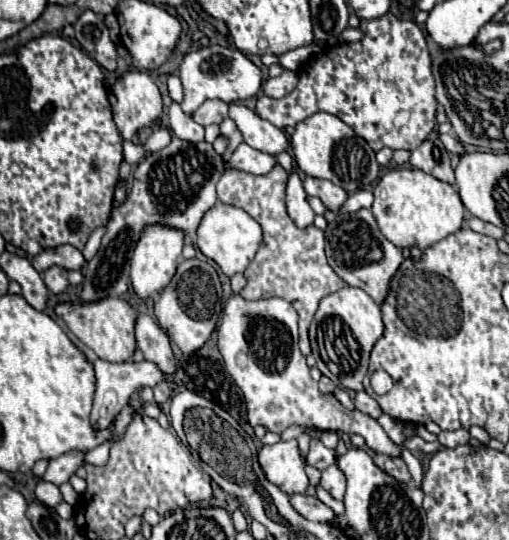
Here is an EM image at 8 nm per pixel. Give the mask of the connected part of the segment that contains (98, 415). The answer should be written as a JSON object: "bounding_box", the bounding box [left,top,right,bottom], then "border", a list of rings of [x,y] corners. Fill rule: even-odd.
{"bounding_box":[90,359,164,429],"border":[[[94,359],[92,365],[94,365],[94,375],[96,375],[96,391],[94,391],[94,405],[92,405],[90,421],[92,421],[94,429],[108,429],[112,425],[114,417],[126,407],[126,403],[130,401],[130,397],[136,391],[140,391],[142,387],[154,387],[156,383],[164,381],[164,375],[158,369],[158,365],[154,365],[150,361],[110,363],[110,361],[102,361],[102,359]]]}

